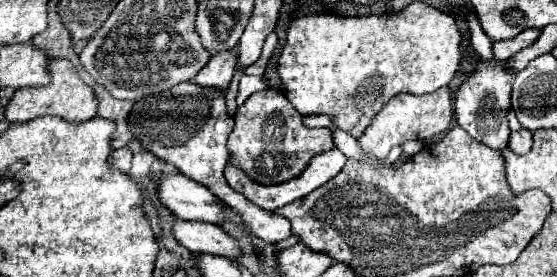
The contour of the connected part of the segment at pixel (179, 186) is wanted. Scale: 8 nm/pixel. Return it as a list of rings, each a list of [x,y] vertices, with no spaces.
[[[156,172],[152,178],[158,184],[158,198],[162,206],[176,214],[176,218],[210,224],[220,224],[224,220],[222,202],[202,184],[196,184],[182,174]]]

